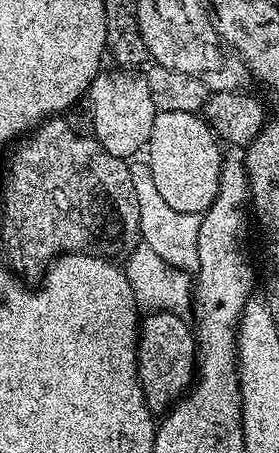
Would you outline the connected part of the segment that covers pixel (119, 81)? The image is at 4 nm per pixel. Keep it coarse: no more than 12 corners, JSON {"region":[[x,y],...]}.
{"region":[[102,69],[87,93],[95,138],[127,160],[157,111],[144,75]]}

